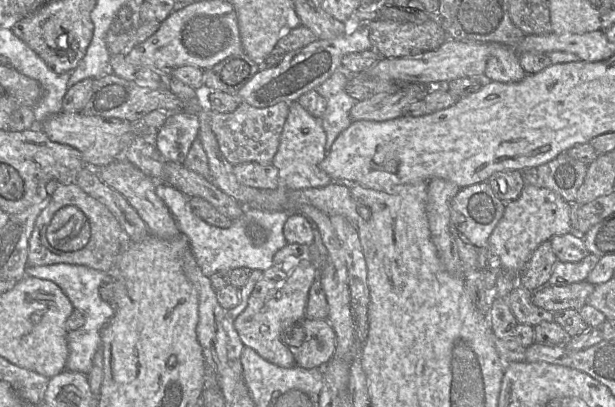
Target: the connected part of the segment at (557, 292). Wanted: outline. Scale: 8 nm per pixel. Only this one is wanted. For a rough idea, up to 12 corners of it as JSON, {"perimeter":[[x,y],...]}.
{"perimeter":[[586,280],[547,284],[532,302],[552,313],[579,311],[595,285]]}

